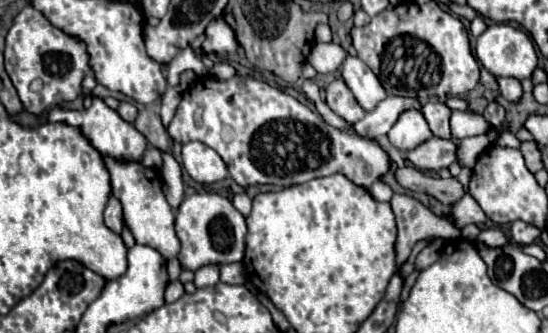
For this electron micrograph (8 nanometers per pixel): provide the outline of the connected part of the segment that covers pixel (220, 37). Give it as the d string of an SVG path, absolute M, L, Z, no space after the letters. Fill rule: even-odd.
M217 17L207 27L207 39L203 41L203 53L233 53L237 51L237 39L231 31L231 27Z

